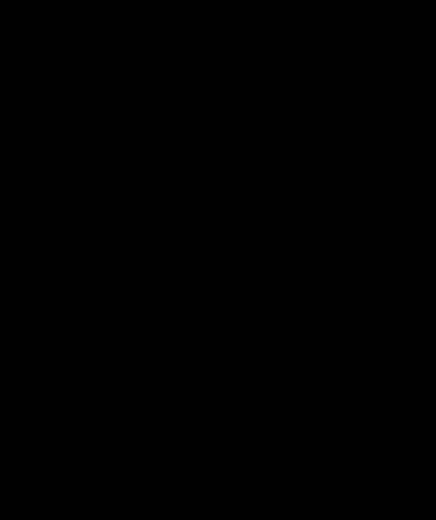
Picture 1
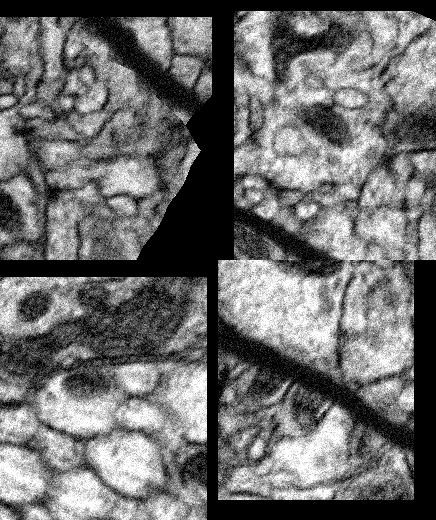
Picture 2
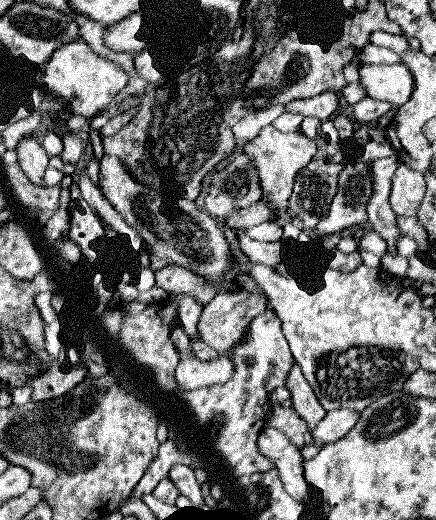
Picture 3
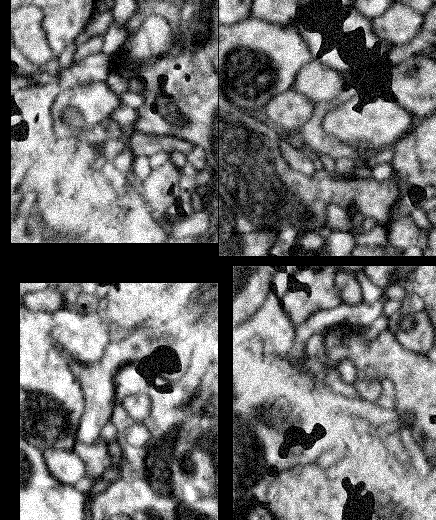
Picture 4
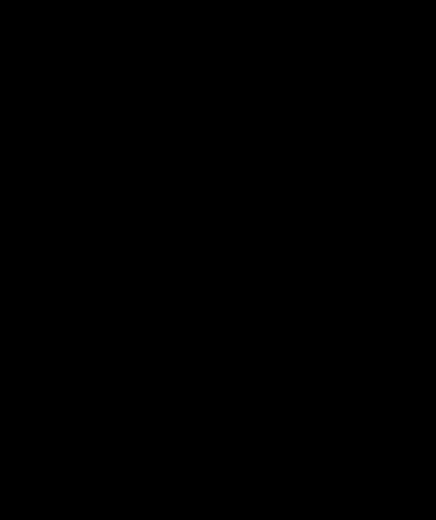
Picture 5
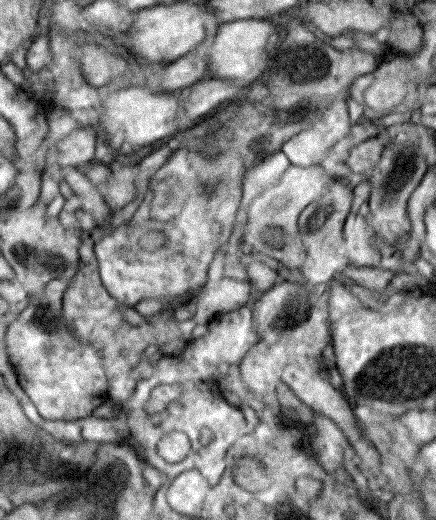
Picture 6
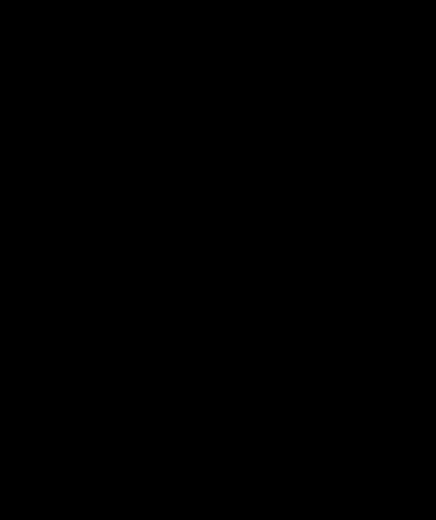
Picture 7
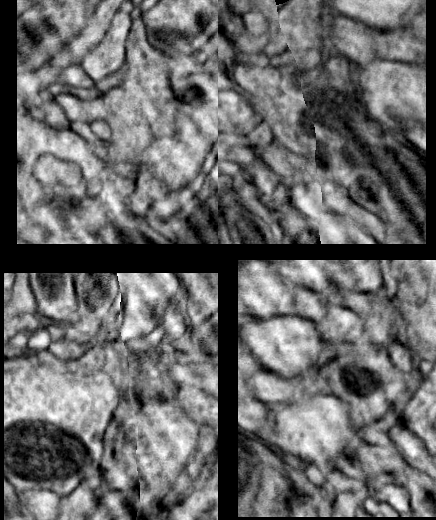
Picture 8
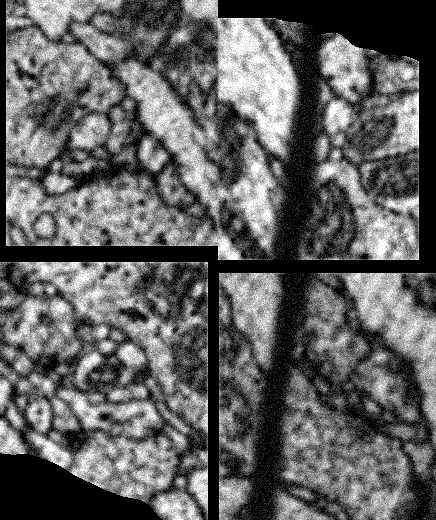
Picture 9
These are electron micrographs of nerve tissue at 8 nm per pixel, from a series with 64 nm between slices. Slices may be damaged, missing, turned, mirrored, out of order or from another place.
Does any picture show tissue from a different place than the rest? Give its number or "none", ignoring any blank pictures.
9

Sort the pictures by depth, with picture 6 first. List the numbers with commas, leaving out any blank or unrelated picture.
6, 8, 2, 3, 4

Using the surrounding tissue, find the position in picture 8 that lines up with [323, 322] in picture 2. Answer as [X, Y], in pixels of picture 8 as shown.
[102, 401]

